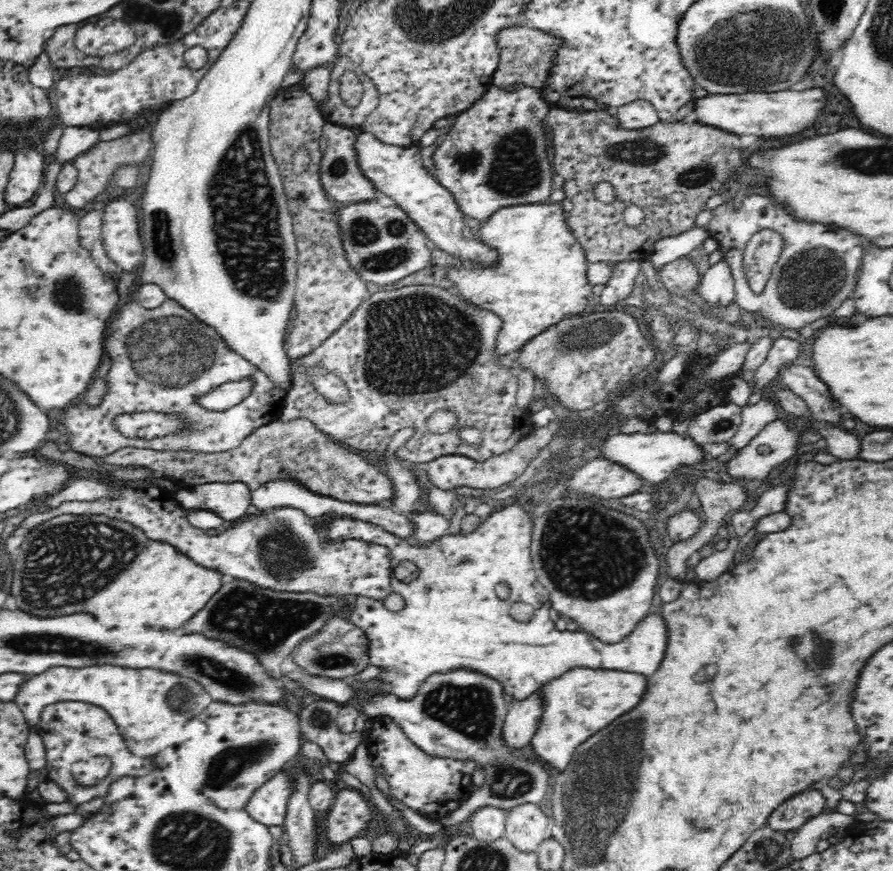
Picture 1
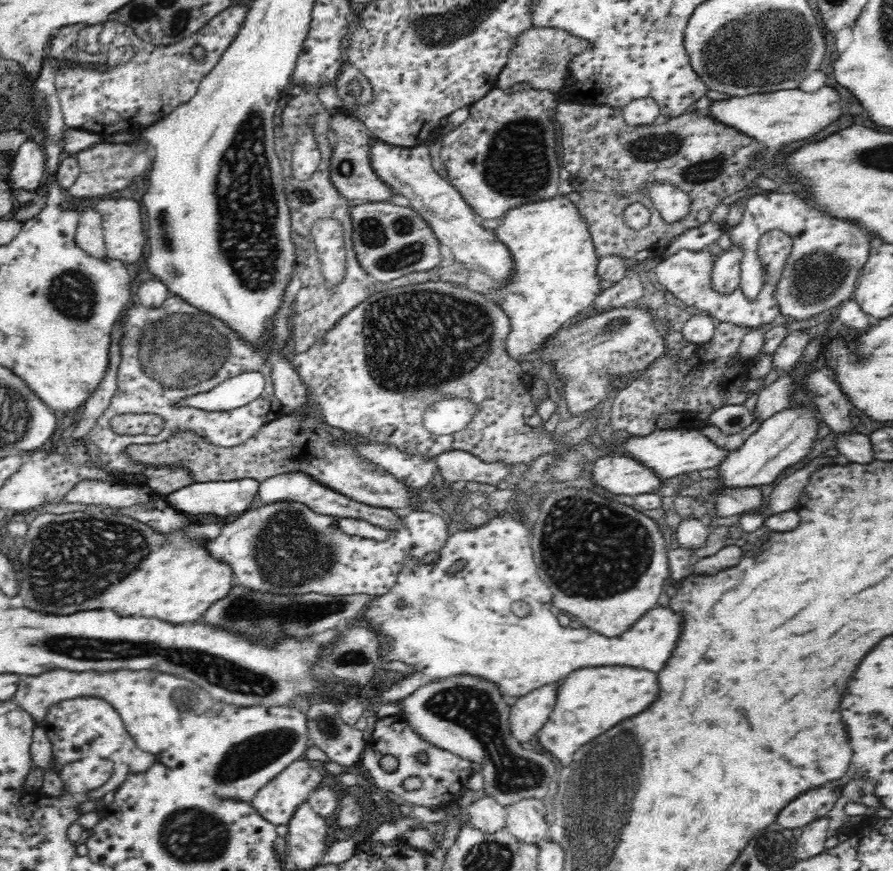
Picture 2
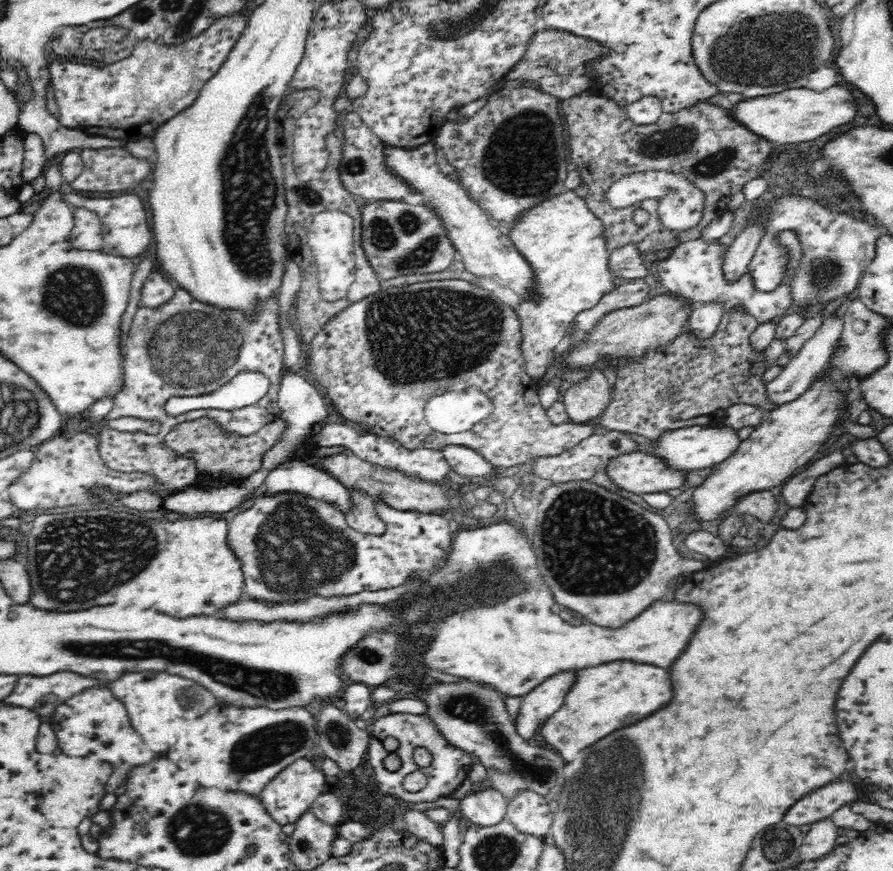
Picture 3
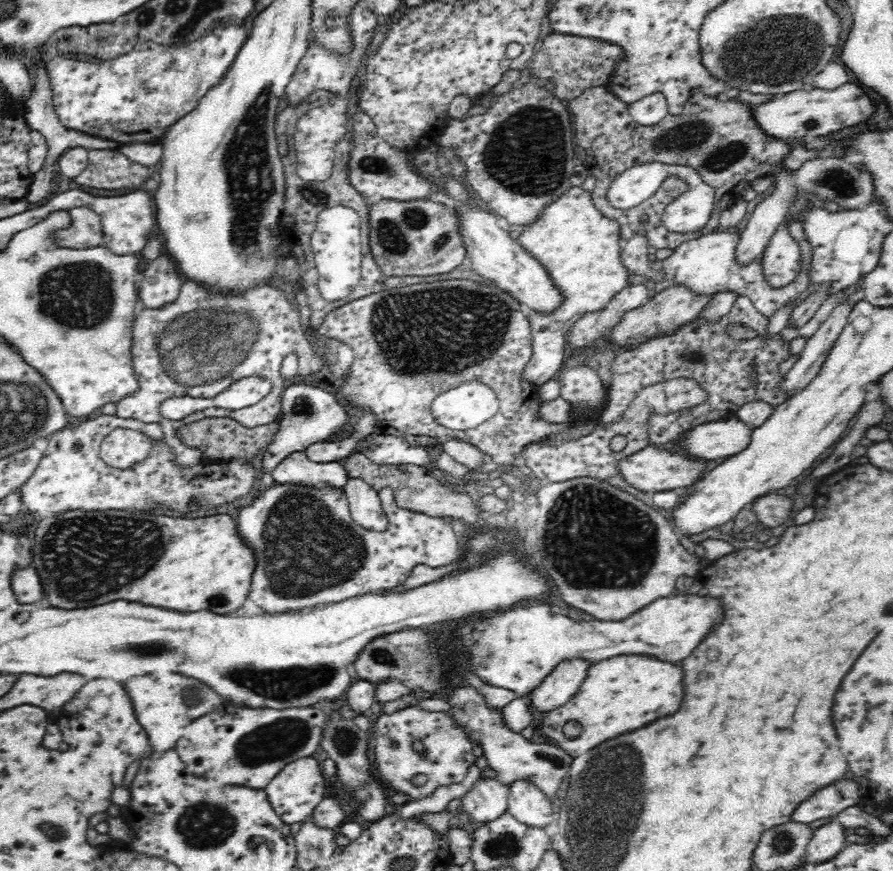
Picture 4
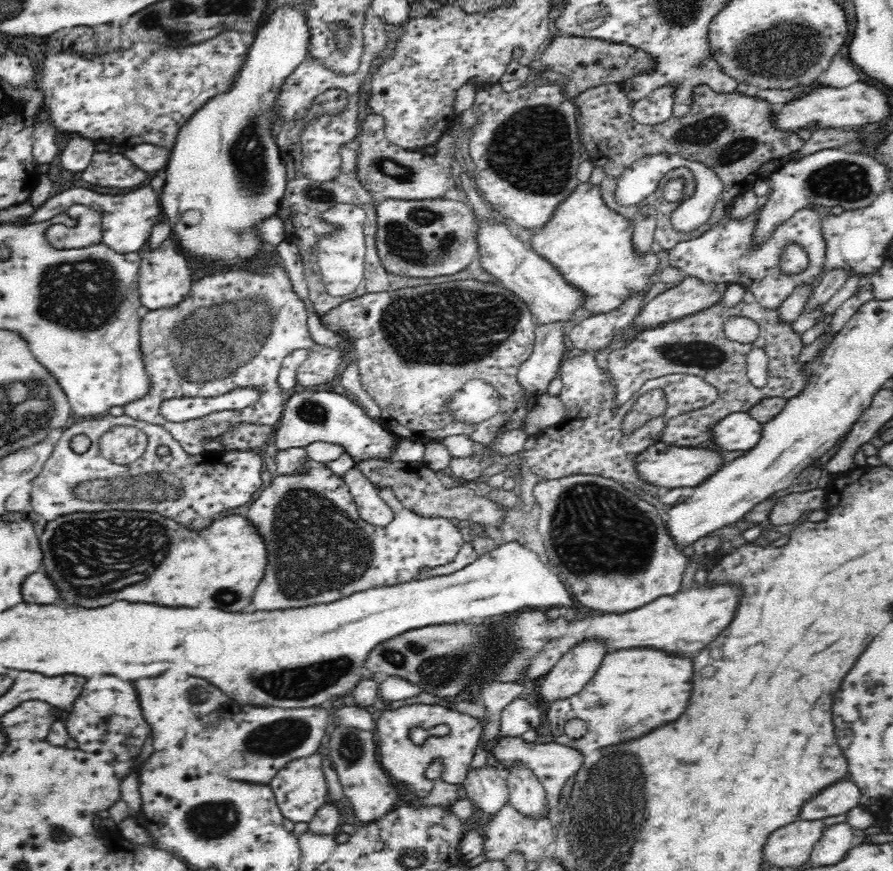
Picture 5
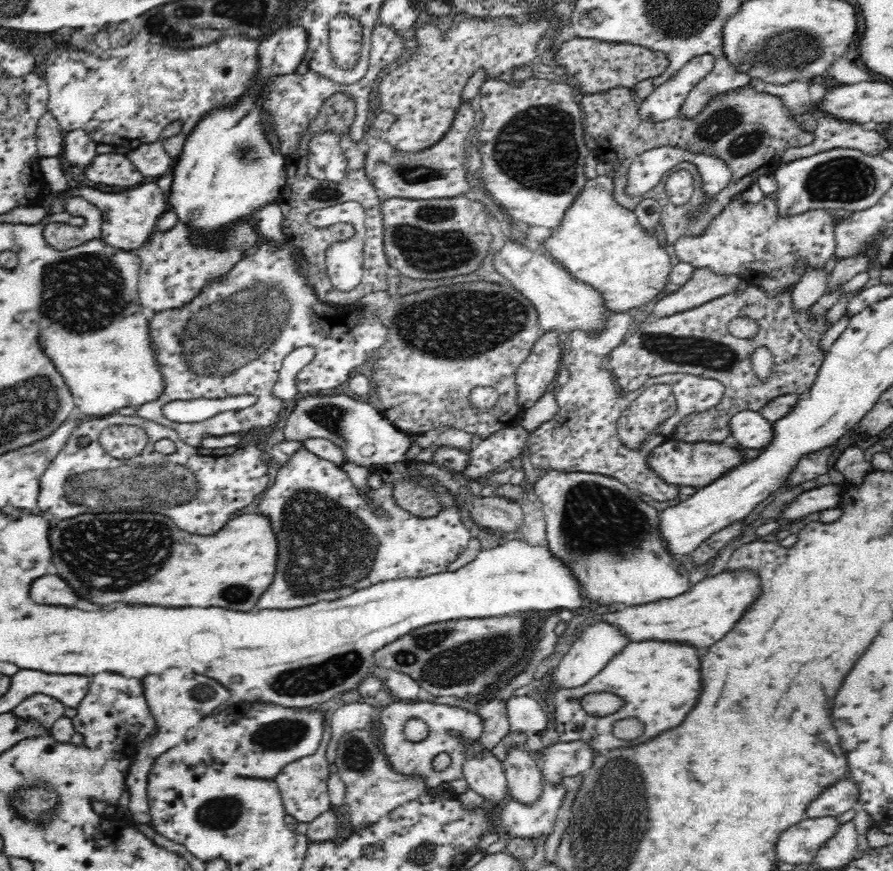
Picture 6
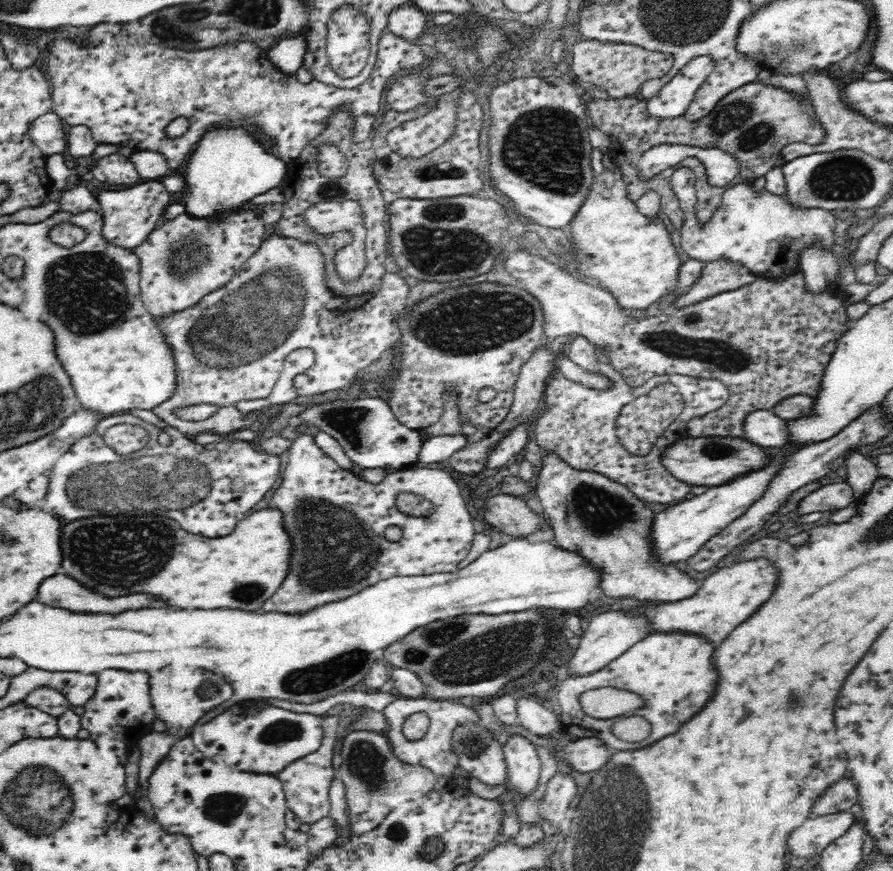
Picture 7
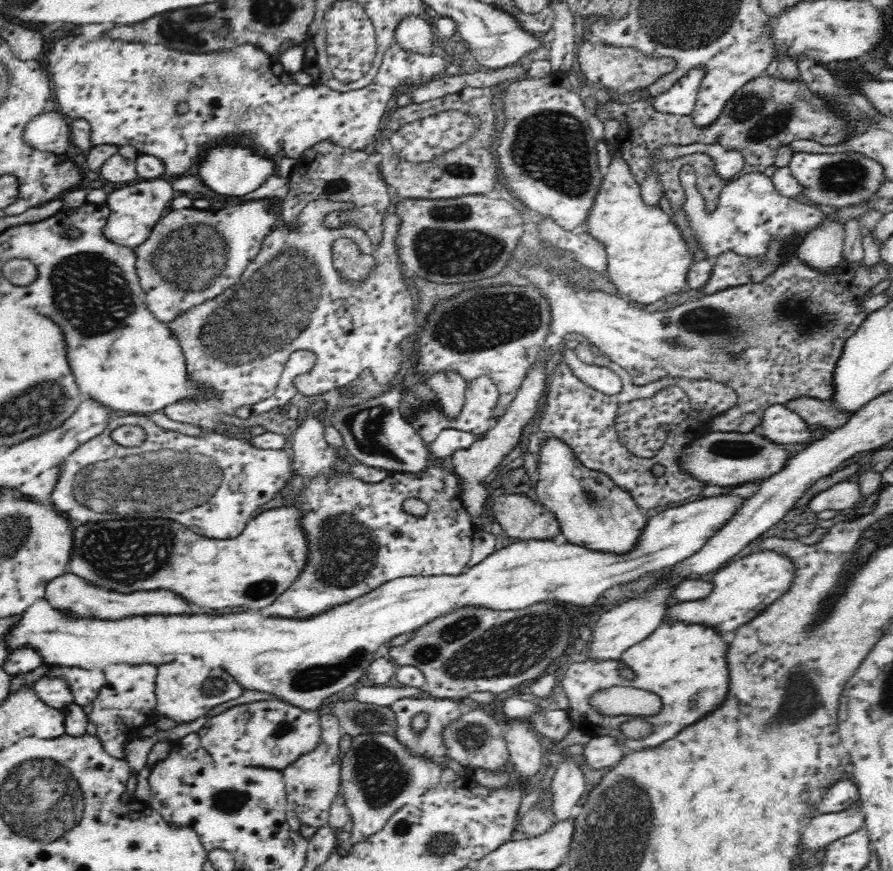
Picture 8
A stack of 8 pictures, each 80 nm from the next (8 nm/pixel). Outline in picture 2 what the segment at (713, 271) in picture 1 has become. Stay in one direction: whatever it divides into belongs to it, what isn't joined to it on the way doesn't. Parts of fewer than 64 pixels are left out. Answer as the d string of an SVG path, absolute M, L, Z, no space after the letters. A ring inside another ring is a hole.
M732 243L719 257L714 270L714 289L730 292L740 285L742 264L744 261L744 245Z

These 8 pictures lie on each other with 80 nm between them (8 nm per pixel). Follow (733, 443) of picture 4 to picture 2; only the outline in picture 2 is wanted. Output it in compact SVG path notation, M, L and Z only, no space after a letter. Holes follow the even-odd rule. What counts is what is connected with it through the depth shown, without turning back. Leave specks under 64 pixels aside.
M678 427L652 432L650 436L635 436L620 441L620 450L624 455L632 455L637 460L645 462L659 473L663 478L678 477L686 472L696 472L696 470L706 470L720 465L730 450L722 448L714 440L710 440L706 434L702 434L701 429L694 427Z

